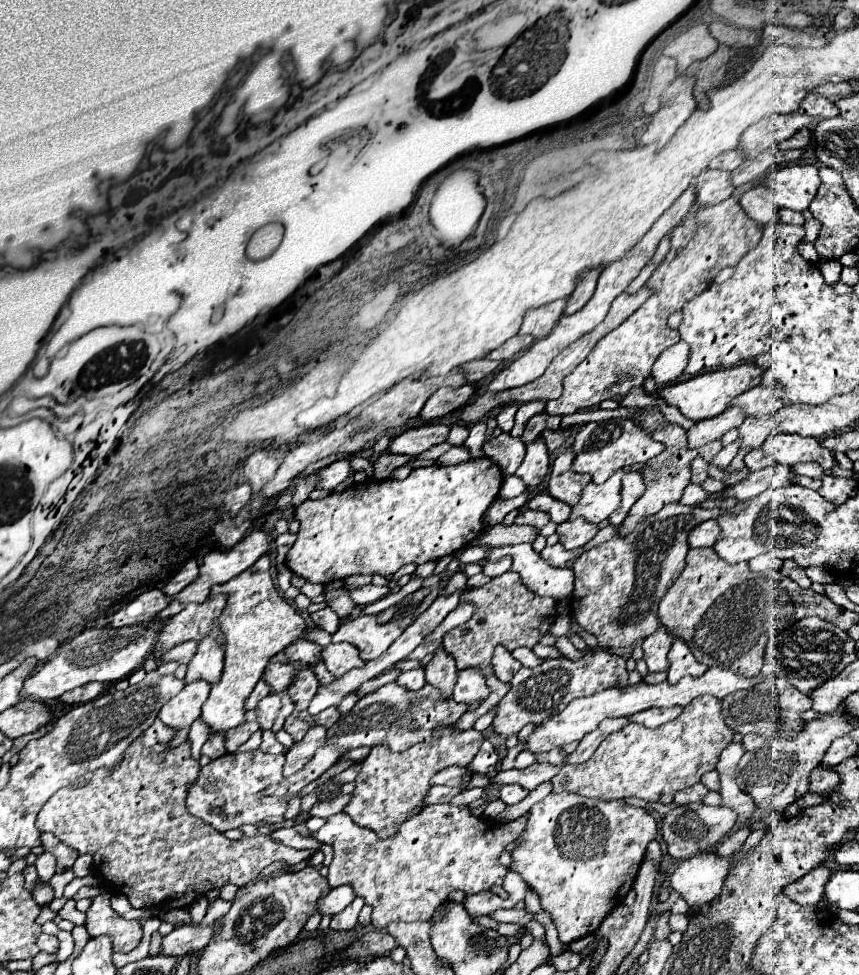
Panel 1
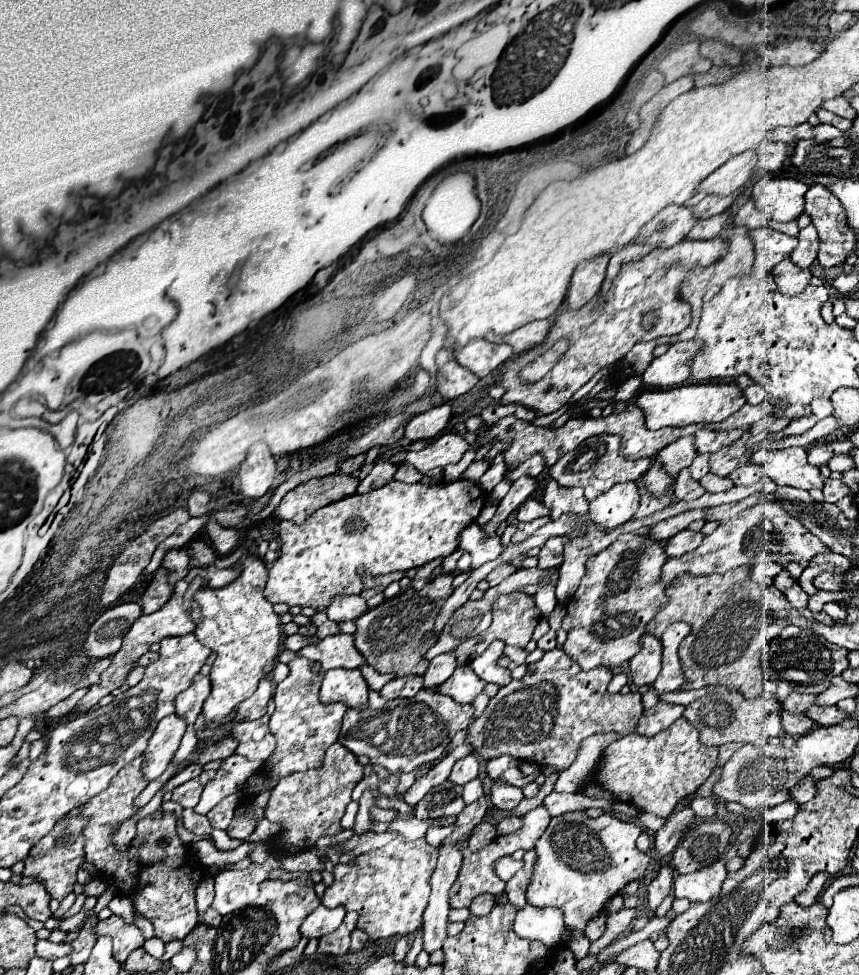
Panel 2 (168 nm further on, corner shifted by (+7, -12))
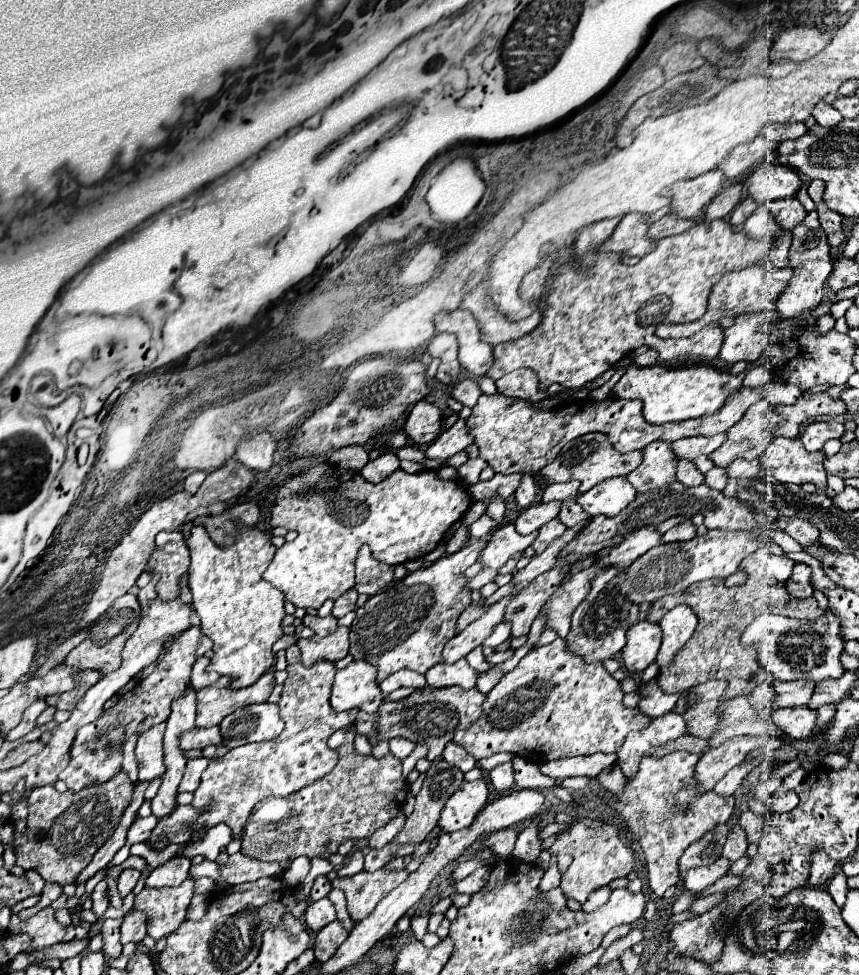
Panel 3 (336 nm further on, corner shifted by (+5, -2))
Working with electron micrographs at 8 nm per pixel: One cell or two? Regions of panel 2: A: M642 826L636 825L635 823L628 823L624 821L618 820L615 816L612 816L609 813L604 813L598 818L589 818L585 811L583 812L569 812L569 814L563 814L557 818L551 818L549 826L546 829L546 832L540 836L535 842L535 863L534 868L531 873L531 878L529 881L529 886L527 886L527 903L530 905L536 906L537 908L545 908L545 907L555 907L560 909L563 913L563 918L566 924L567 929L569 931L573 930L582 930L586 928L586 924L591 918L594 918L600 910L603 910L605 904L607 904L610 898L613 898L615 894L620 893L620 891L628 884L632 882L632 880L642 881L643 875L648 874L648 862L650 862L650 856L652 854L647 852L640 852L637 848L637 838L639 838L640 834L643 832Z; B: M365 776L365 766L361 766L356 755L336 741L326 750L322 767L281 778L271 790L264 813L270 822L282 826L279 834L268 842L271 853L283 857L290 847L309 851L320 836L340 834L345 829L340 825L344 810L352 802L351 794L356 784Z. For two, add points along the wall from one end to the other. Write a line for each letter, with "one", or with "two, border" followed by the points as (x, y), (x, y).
A: one
B: one

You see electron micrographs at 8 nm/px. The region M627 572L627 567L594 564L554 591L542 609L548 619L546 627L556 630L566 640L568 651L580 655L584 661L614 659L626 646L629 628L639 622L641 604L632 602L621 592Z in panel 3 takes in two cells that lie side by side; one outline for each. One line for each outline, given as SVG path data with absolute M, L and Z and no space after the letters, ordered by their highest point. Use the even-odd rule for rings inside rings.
M598 564L592 565L574 575L562 588L552 593L542 612L547 616L546 627L553 628L560 638L568 637L571 628L571 617L580 601L589 591L589 579L595 573Z
M598 565L595 573L591 579L589 579L589 591L584 597L584 600L580 601L571 617L571 628L568 637L565 638L568 651L574 654L580 655L584 661L596 662L604 661L608 659L614 659L614 657L622 652L624 646L626 646L629 628L632 625L639 622L640 605L637 602L632 602L623 592L621 587L625 582L627 575L627 567L618 567L616 565Z

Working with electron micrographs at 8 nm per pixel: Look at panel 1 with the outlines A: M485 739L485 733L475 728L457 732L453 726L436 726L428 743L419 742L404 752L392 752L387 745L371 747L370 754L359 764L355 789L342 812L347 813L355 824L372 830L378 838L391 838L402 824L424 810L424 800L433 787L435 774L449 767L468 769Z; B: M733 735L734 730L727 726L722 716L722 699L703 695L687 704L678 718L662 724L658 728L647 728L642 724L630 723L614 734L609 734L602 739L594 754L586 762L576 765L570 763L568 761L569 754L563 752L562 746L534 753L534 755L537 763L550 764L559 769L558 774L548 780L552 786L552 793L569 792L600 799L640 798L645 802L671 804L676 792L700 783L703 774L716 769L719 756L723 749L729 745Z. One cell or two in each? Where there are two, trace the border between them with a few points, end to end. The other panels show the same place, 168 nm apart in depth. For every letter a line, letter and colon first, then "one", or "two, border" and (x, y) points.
A: one
B: one

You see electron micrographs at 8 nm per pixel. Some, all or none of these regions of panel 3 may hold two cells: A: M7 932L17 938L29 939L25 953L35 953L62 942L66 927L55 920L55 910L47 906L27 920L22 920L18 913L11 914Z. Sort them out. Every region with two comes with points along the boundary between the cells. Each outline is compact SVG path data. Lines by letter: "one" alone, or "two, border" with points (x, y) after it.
A: one

